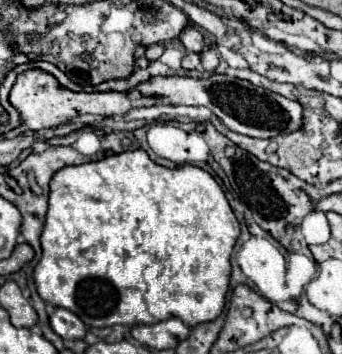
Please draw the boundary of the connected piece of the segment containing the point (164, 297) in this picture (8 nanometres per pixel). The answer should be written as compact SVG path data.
M130 150L122 154L112 154L98 162L86 162L80 166L66 166L54 174L50 180L50 200L46 212L46 224L41 233L40 243L42 258L34 268L34 282L38 288L40 298L46 304L56 308L66 308L74 312L86 326L92 328L106 328L106 326L134 326L134 324L154 324L166 318L180 318L186 326L196 326L202 322L212 322L224 308L226 292L230 284L230 254L240 236L240 224L222 192L218 182L198 166L178 166L178 168L164 168L154 164L144 150Z

